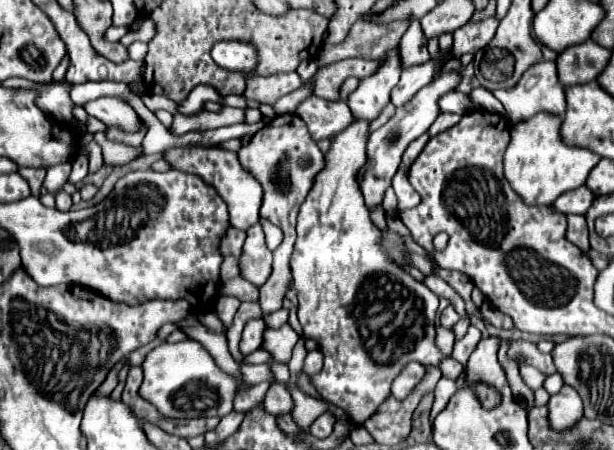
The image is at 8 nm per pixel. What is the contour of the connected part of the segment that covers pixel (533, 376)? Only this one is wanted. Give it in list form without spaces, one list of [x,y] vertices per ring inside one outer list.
[[[520,365],[520,375],[524,379],[524,383],[532,389],[538,389],[542,383],[544,383],[544,375],[536,369],[536,367],[530,367],[530,365]]]

